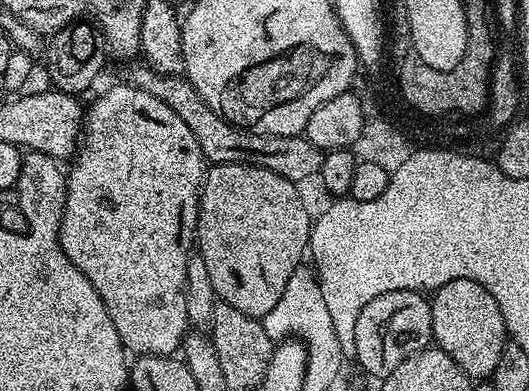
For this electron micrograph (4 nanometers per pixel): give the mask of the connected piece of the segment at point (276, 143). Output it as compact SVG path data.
M142 61L135 62L134 65L128 79L129 86L144 89L144 93L152 93L156 101L164 101L164 105L168 105L168 109L172 109L172 113L176 113L176 117L184 121L184 125L192 129L192 137L196 137L196 145L200 145L207 164L256 165L260 169L272 169L272 173L280 173L280 177L299 185L305 184L305 179L313 180L317 176L324 152L302 135L261 135L255 131L243 131L241 127L235 127L222 118L217 111L213 111L198 96L198 90L191 85L189 79L182 75L162 75Z

